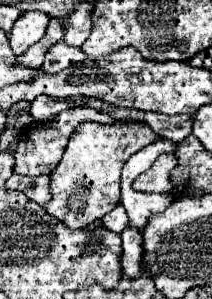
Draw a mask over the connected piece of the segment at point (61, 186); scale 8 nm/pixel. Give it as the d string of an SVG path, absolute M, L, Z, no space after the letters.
M80 123L66 145L60 165L50 173L52 199L44 209L70 229L84 229L88 223L102 219L120 203L120 173L124 163L154 141L158 141L158 135L146 123L132 123L130 131L122 131L122 125L118 123Z

